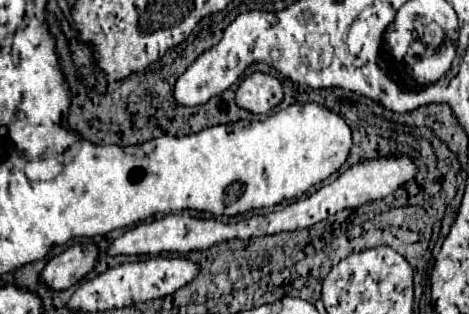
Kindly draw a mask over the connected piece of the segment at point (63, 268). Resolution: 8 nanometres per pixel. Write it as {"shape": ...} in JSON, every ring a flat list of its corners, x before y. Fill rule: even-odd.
{"shape":[[95,243,73,245,47,261,45,269,41,271,41,281,53,291,69,289,95,267,97,255,99,249]]}

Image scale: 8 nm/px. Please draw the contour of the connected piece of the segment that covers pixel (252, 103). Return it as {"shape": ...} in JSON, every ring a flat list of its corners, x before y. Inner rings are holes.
{"shape":[[251,73,241,81,235,103,255,115,265,115,283,101,283,85,265,73]]}

